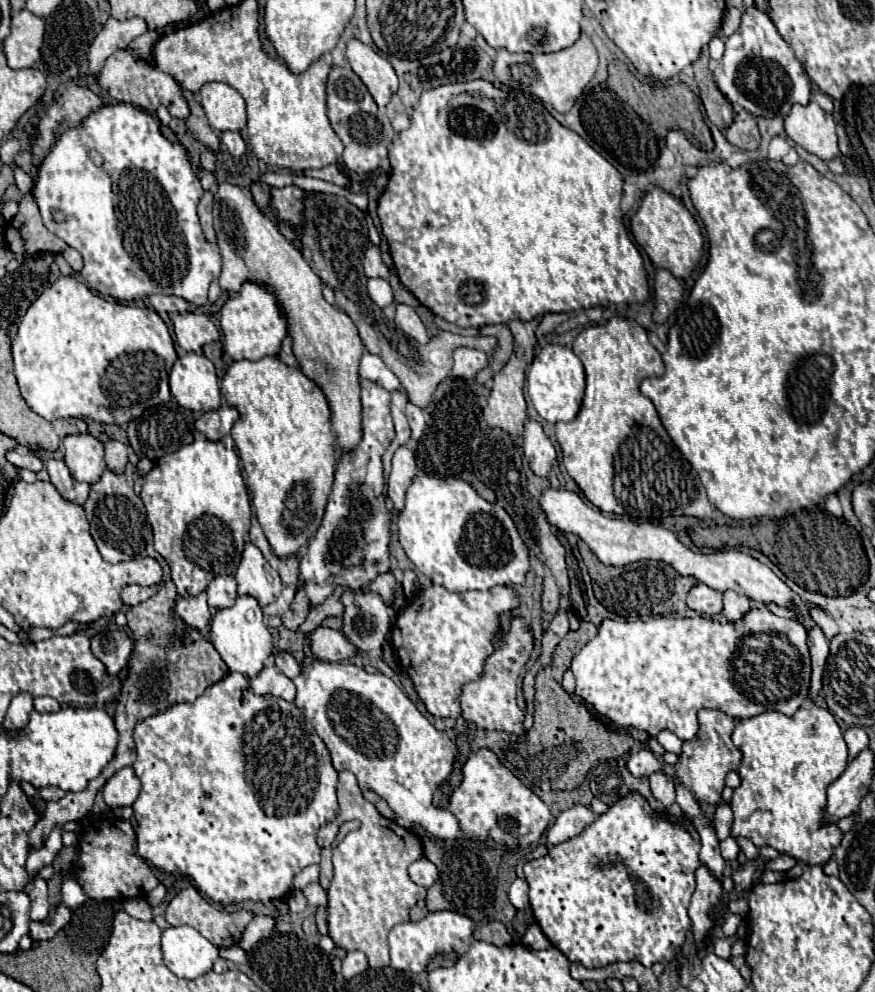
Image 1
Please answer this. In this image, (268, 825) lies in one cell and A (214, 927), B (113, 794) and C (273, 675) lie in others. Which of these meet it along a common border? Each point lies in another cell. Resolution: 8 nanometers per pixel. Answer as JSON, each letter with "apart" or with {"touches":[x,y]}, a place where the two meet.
{"A":{"touches":[204,896]},"B":{"touches":[140,784]},"C":{"touches":[268,695]}}

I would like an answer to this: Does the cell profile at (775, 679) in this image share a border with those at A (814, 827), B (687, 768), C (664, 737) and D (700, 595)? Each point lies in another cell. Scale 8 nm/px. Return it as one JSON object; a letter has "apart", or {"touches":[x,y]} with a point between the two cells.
{"A":{"touches":[773,710]},"B":{"touches":[698,722]},"C":{"touches":[671,732]},"D":{"touches":[707,615]}}

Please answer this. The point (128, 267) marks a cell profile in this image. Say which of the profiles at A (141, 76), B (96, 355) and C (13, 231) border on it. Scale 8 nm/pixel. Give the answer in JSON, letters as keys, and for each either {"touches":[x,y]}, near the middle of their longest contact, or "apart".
{"A":{"touches":[136,106]},"B":{"touches":[96,291]},"C":{"touches":[43,221]}}

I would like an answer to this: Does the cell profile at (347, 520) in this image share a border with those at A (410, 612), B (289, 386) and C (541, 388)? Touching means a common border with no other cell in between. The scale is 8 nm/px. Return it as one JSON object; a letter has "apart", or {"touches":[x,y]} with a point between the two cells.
{"A":"apart","B":{"touches":[326,503]},"C":"apart"}

